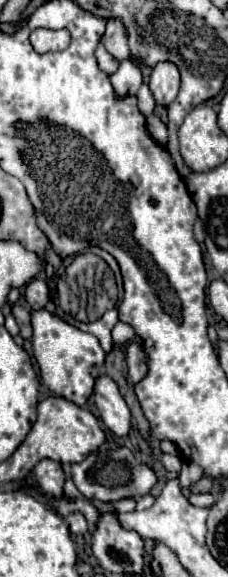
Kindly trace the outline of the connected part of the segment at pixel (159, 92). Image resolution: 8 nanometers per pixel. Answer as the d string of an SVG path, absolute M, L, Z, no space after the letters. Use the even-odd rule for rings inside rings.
M170 61L158 63L152 69L148 85L150 85L158 105L170 105L176 99L178 87L180 87L180 71L178 71L178 67L174 63L170 63Z

